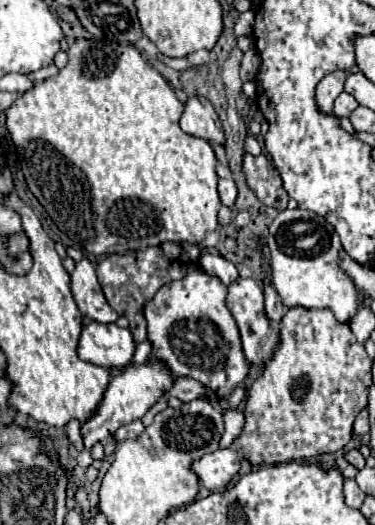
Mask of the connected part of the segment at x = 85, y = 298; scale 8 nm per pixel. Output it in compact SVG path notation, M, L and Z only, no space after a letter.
M83 259L75 265L75 271L71 273L71 291L75 297L75 303L79 311L87 319L95 319L97 323L115 323L117 313L107 303L101 285L95 275L95 267L89 259Z

